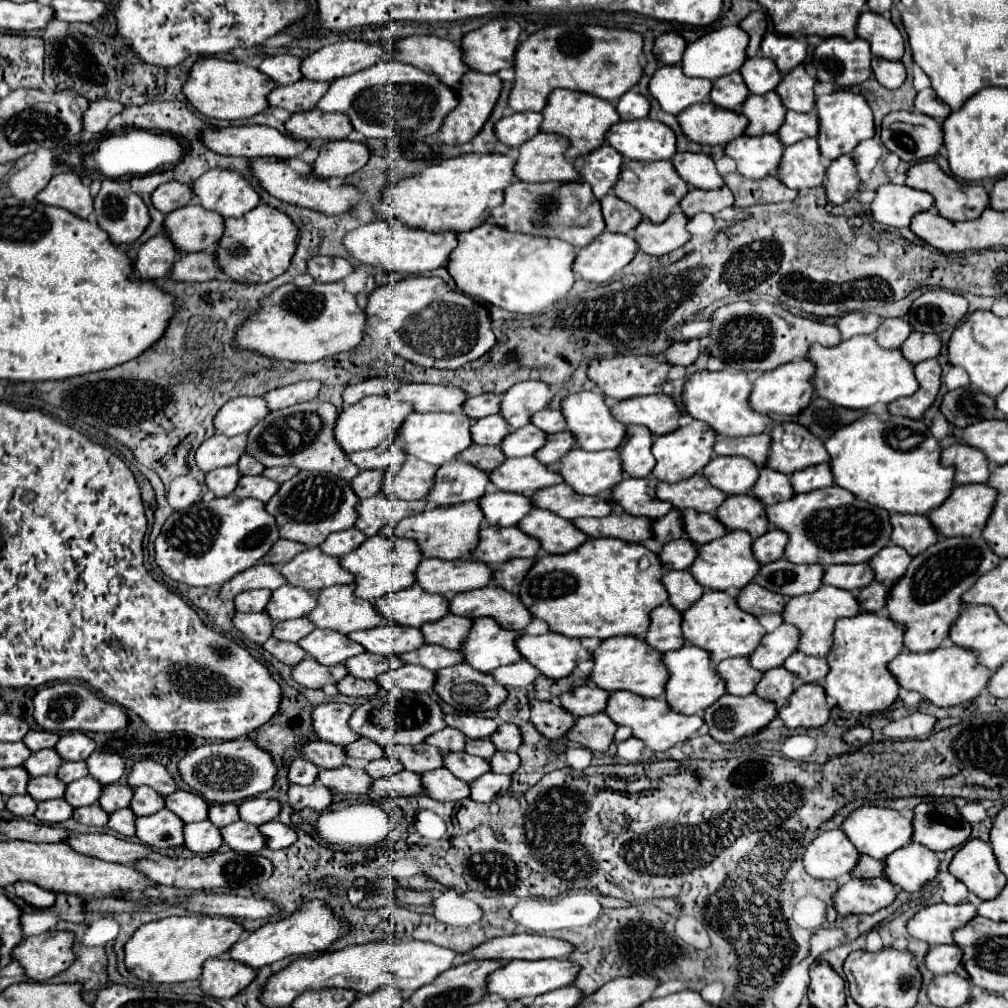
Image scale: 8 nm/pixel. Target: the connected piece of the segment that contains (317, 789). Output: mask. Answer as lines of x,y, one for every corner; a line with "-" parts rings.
314,782
310,786
292,784
288,788
288,804
292,806
292,810
312,808
316,812
322,812
330,806
330,802
332,802
332,792
320,782

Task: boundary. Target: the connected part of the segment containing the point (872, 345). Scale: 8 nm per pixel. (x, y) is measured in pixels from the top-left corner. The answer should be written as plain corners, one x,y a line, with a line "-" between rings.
854,336
832,348
810,344
806,358
816,366
812,376
814,394
842,408
868,410
874,404
890,404
896,398
912,396
918,390
914,366
910,366
900,350
880,348
874,336

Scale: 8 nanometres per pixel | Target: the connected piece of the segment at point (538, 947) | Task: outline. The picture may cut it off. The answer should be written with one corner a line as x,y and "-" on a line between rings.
510,934
484,942
474,948
468,958
476,960
540,960
540,958
568,958
574,952
574,946
560,938
548,938
538,934

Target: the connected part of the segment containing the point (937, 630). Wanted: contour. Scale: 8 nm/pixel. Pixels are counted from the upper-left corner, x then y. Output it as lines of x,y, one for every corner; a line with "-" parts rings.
980,534
968,538
940,538
938,544
932,544
926,552
914,556
886,600
890,620
904,626
904,648
908,652
930,652
940,648
962,610
960,596
978,576
982,576
982,572
988,572
998,564
1000,558
988,548

